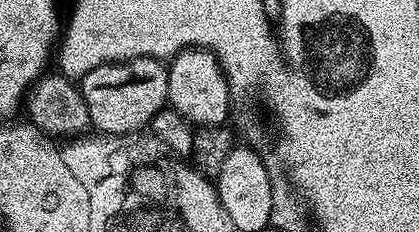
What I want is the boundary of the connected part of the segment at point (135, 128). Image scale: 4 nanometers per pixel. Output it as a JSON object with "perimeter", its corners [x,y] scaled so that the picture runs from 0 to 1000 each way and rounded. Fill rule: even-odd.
{"perimeter":[[[320,250],[222,293],[186,358],[212,466],[212,517],[239,582],[291,586],[334,573],[375,483],[399,457],[399,284],[375,250]]]}

